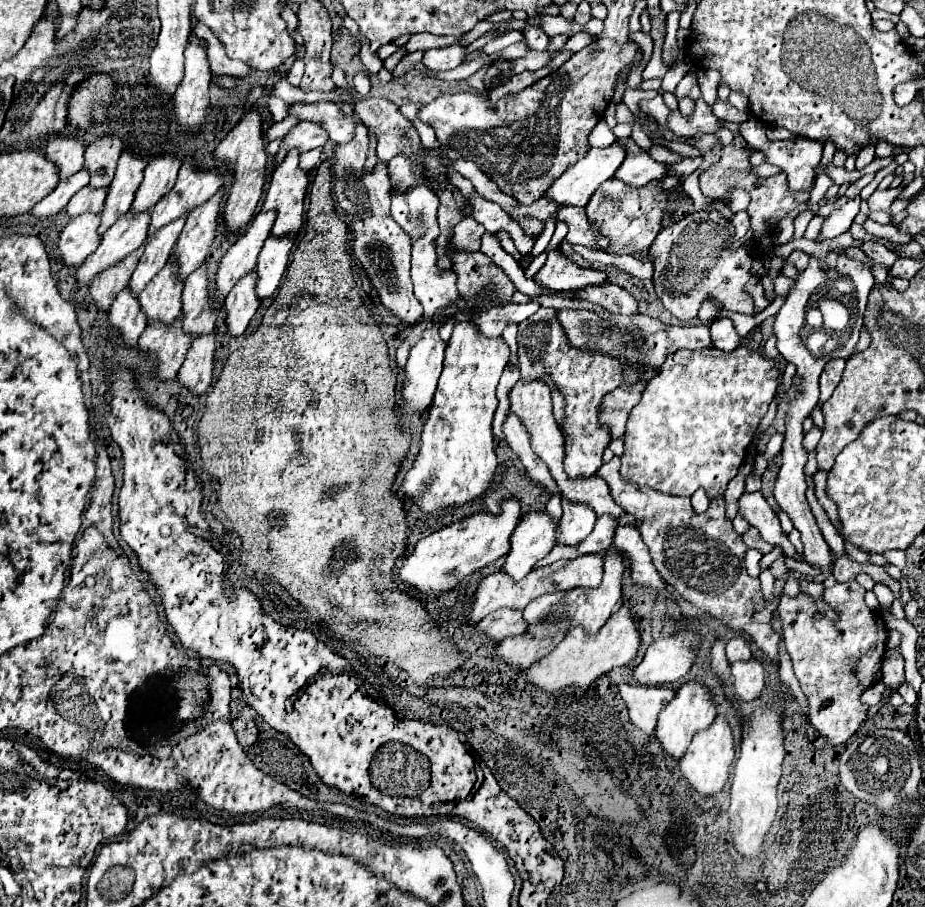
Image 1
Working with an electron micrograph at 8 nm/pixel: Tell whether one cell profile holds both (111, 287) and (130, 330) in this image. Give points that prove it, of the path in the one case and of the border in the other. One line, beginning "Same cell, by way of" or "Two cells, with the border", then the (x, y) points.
Two cells, with the border (108, 314), (117, 295), (120, 295), (121, 291), (128, 288)

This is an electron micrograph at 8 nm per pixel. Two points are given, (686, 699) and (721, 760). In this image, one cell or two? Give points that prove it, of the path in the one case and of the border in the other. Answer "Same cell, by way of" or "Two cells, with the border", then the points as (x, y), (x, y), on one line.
Two cells, with the border (678, 762), (687, 752), (695, 735), (705, 731), (705, 729), (709, 729), (718, 715)

